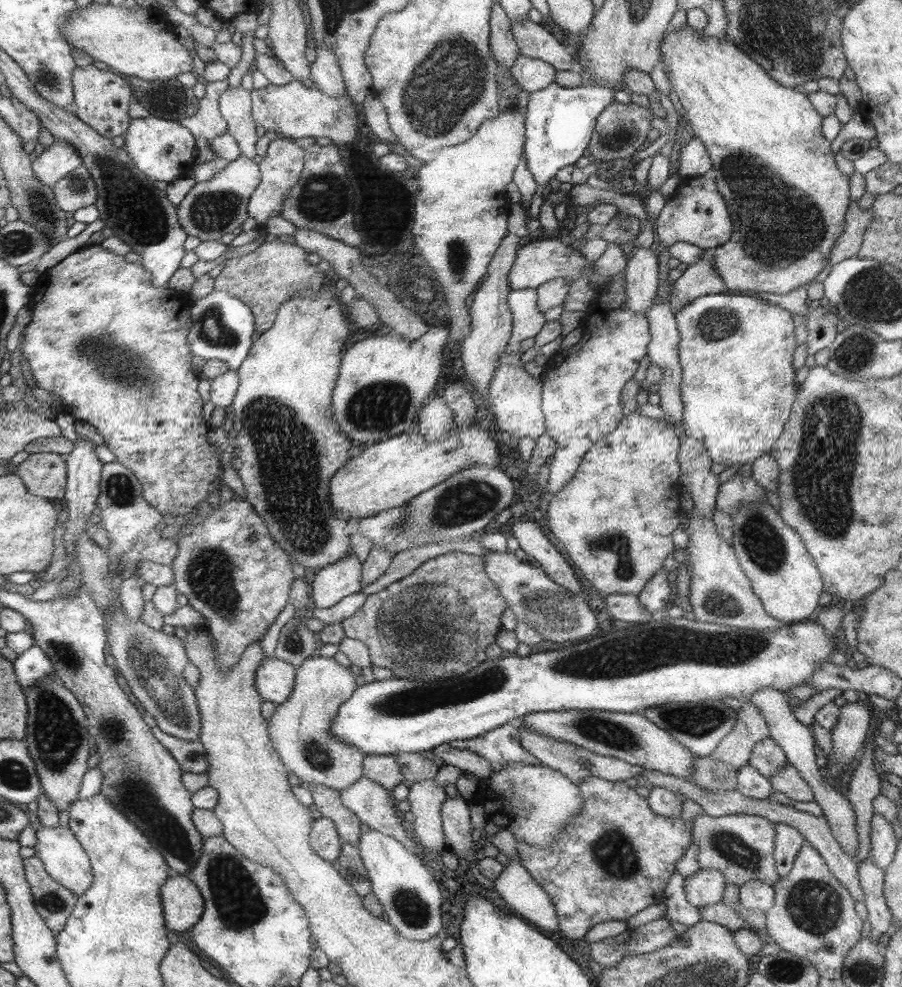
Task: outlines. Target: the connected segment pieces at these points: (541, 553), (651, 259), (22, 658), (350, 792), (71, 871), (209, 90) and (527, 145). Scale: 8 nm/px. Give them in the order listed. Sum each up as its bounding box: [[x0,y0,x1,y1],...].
[[504,517,581,593],[623,247,657,315],[14,646,55,688],[339,776,421,856],[35,825,96,898],[178,79,229,143],[523,83,614,188]]

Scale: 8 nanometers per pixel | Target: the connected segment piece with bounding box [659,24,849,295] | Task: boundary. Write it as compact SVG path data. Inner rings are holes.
M685 24L685 27L670 30L665 33L661 45L659 45L660 56L662 57L663 69L668 69L670 74L665 73L668 80L669 88L673 90L677 96L682 108L686 110L686 119L691 124L694 137L702 142L702 145L709 155L709 161L713 168L710 176L716 183L716 189L720 191L721 198L725 201L731 215L732 234L722 245L714 248L712 263L714 269L721 275L726 284L728 293L736 293L741 290L765 291L767 294L783 295L789 294L792 290L811 286L814 282L821 282L821 274L825 274L825 270L829 270L828 260L830 252L834 248L834 244L840 234L844 232L846 226L846 212L849 206L849 182L847 178L837 170L835 162L833 162L833 154L831 154L830 140L822 135L823 117L809 104L807 98L803 98L803 94L785 88L776 80L769 78L767 71L757 66L757 63L749 59L745 52L739 51L733 43L729 42L729 38L721 37L703 37L700 32L695 32L691 27Z

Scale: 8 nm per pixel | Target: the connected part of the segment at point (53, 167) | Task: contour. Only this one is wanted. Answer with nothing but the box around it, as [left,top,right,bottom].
[33,136,83,189]

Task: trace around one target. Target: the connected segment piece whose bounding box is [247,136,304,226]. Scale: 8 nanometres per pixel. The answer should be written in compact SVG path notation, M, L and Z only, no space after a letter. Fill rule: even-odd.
M274 138L269 142L265 157L260 164L261 184L251 193L247 205L247 214L254 218L257 226L263 226L267 218L279 215L279 209L283 197L288 190L297 182L297 177L304 169L303 143L290 138Z

